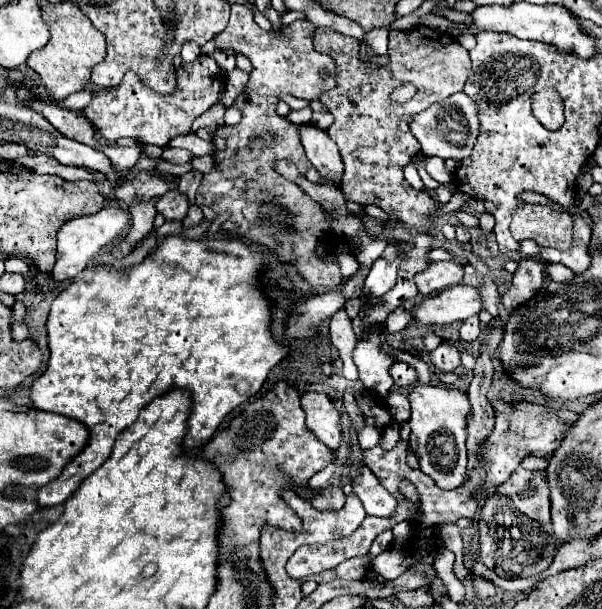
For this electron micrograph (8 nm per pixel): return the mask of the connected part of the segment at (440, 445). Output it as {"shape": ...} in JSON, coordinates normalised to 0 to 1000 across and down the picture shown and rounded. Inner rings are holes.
{"shape":[[[693,631],[676,644],[683,663],[683,739],[696,752],[696,768],[723,788],[736,805],[766,798],[776,785],[776,683],[782,677],[779,654],[769,640],[749,634]]]}

